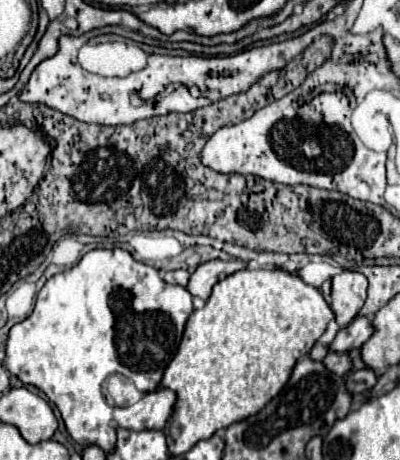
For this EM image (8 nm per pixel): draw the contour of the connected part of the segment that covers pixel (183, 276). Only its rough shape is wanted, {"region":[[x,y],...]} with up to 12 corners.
{"region":[[188,270],[166,272],[164,280],[178,286],[188,286]]}

